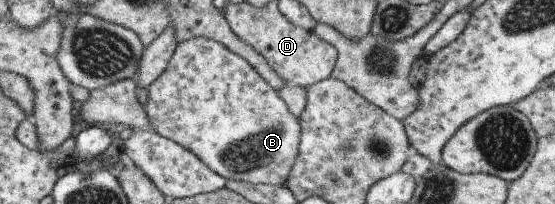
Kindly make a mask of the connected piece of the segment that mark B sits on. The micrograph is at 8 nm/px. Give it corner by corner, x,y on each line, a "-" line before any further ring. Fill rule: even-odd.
201,37
177,43
167,66
146,90
143,107
150,129
192,152
221,178
273,186
285,182
297,156
300,124
276,90
221,43

